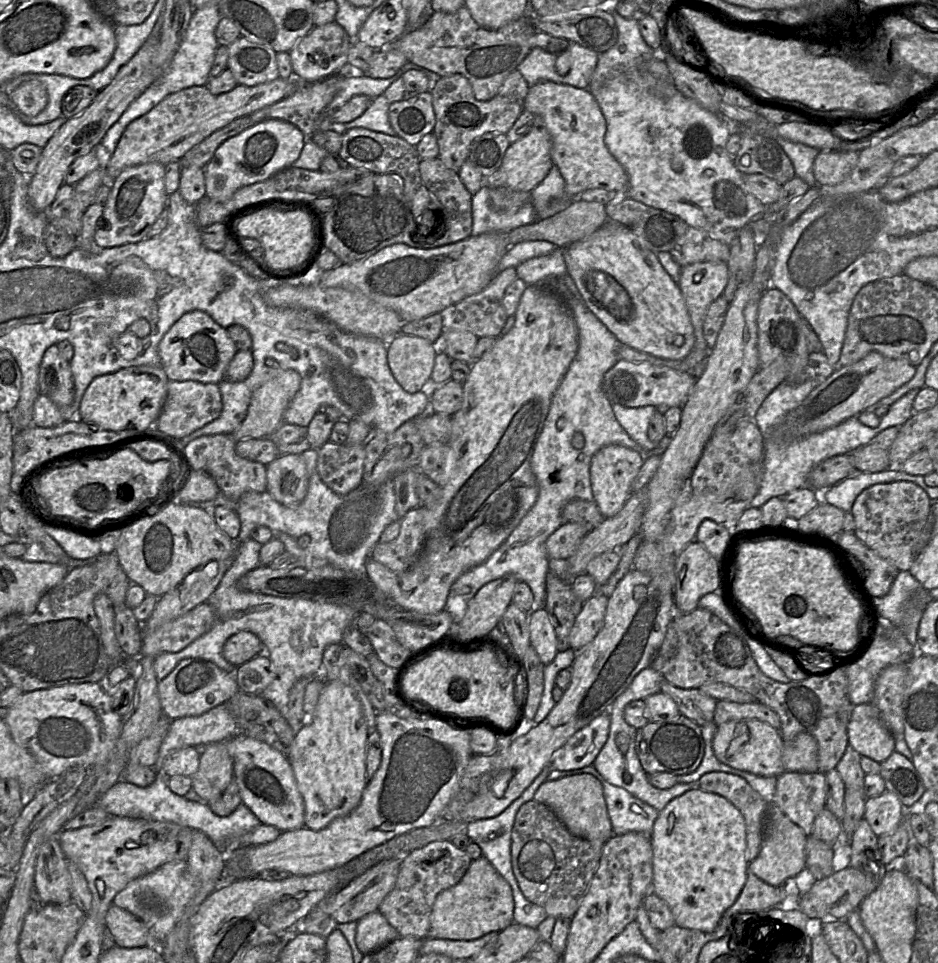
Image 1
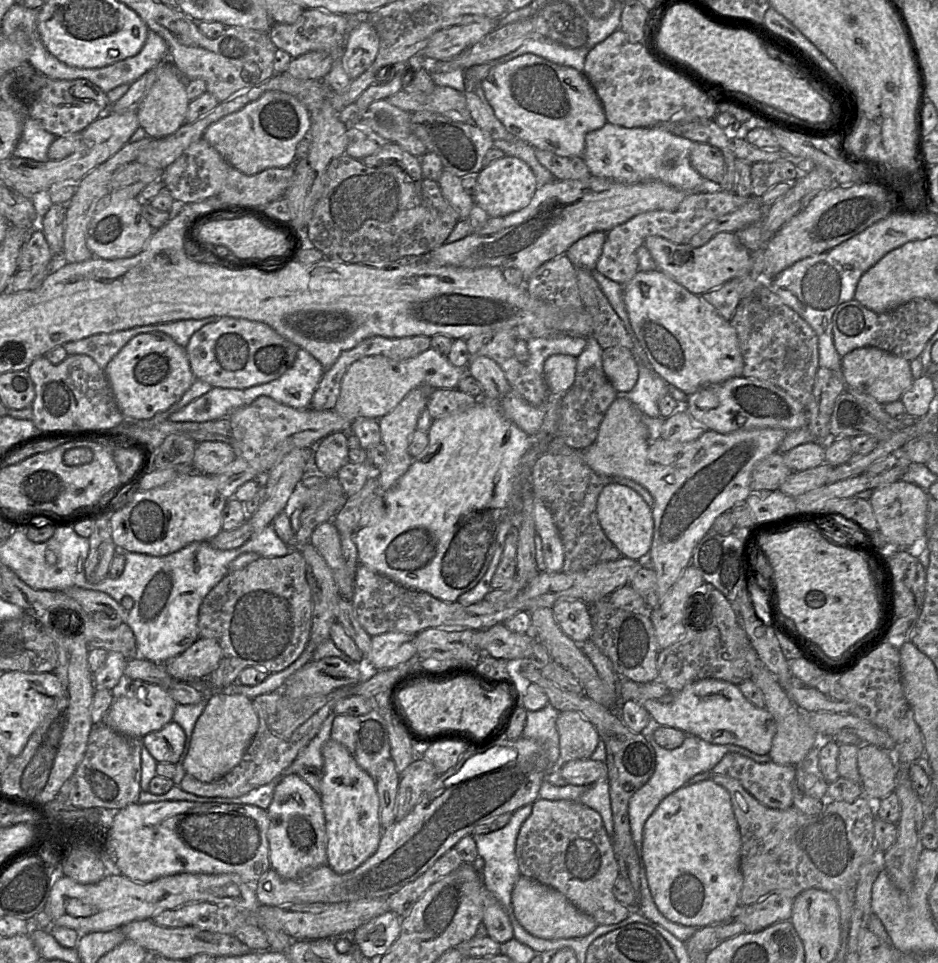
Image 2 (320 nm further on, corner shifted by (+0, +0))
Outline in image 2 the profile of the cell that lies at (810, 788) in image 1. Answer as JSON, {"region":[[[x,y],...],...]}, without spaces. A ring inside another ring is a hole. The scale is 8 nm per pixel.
{"region":[[[729,752],[711,772],[738,780],[746,791],[767,807],[783,810],[793,806],[793,787],[796,778],[796,768],[793,765],[780,765],[773,761],[759,763],[739,753]]]}

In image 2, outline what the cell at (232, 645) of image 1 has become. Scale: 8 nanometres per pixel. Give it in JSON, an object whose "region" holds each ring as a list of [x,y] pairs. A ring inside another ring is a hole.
{"region":[[[199,638],[183,653],[165,662],[164,666],[175,680],[198,682],[218,667],[221,657],[221,647],[214,639]]]}

